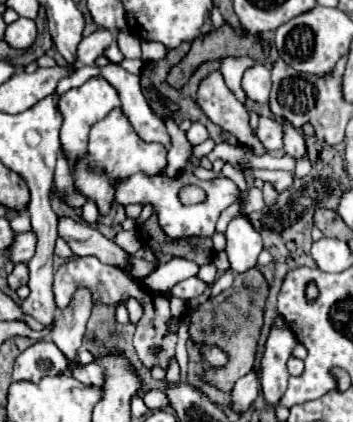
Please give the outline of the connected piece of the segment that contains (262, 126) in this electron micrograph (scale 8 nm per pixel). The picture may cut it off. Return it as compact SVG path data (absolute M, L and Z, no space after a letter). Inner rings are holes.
M260 116L258 134L260 134L260 142L266 150L280 150L284 146L282 144L282 134L280 134L280 124L272 118Z

